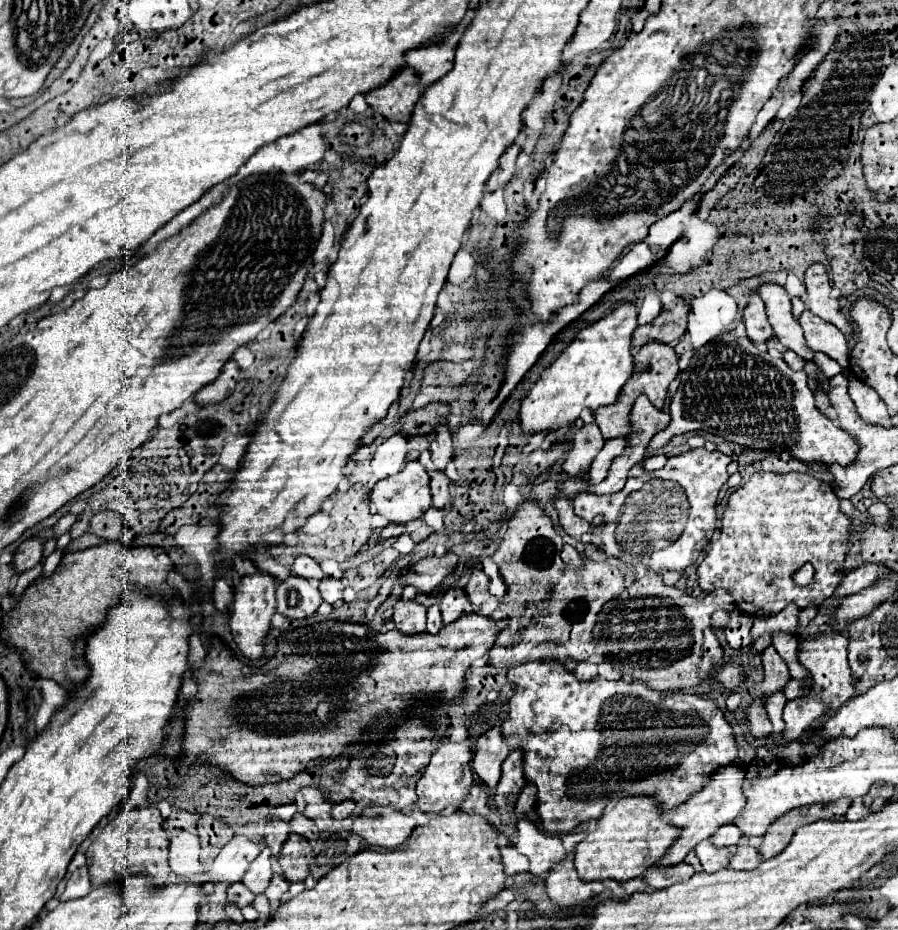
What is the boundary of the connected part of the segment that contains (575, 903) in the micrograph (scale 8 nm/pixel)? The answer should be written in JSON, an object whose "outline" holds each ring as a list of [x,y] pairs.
{"outline":[[[572,854],[566,856],[564,864],[558,864],[546,880],[548,898],[560,908],[588,908],[590,900],[602,894],[602,882],[582,882],[572,864]]]}

